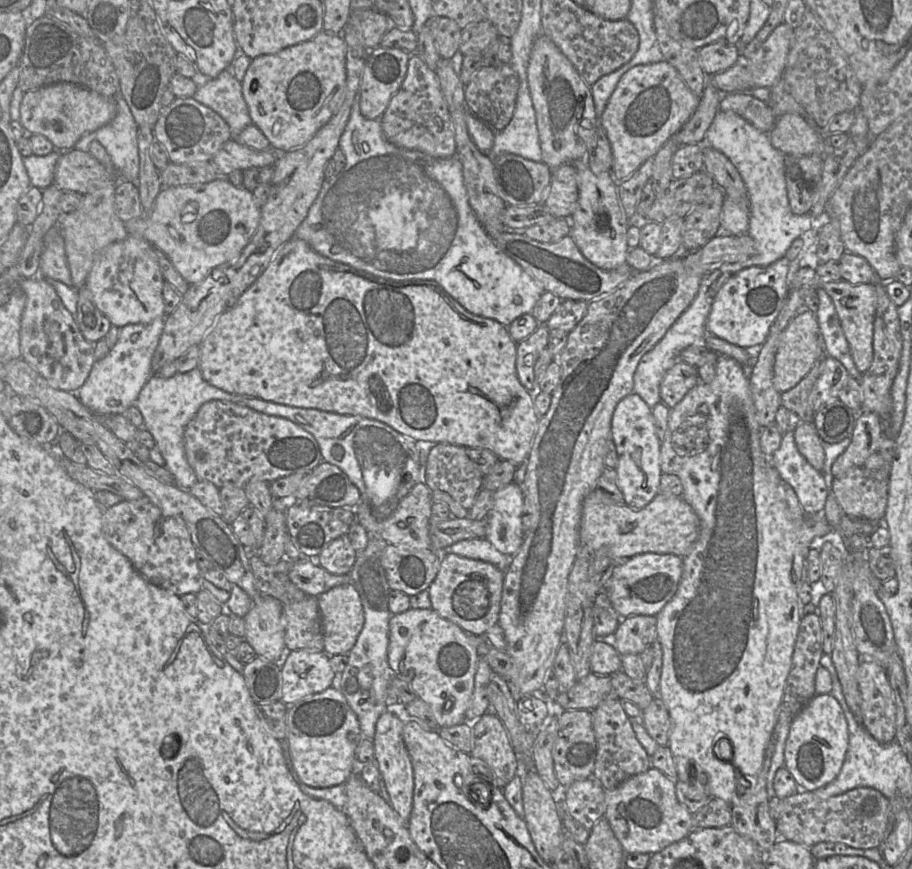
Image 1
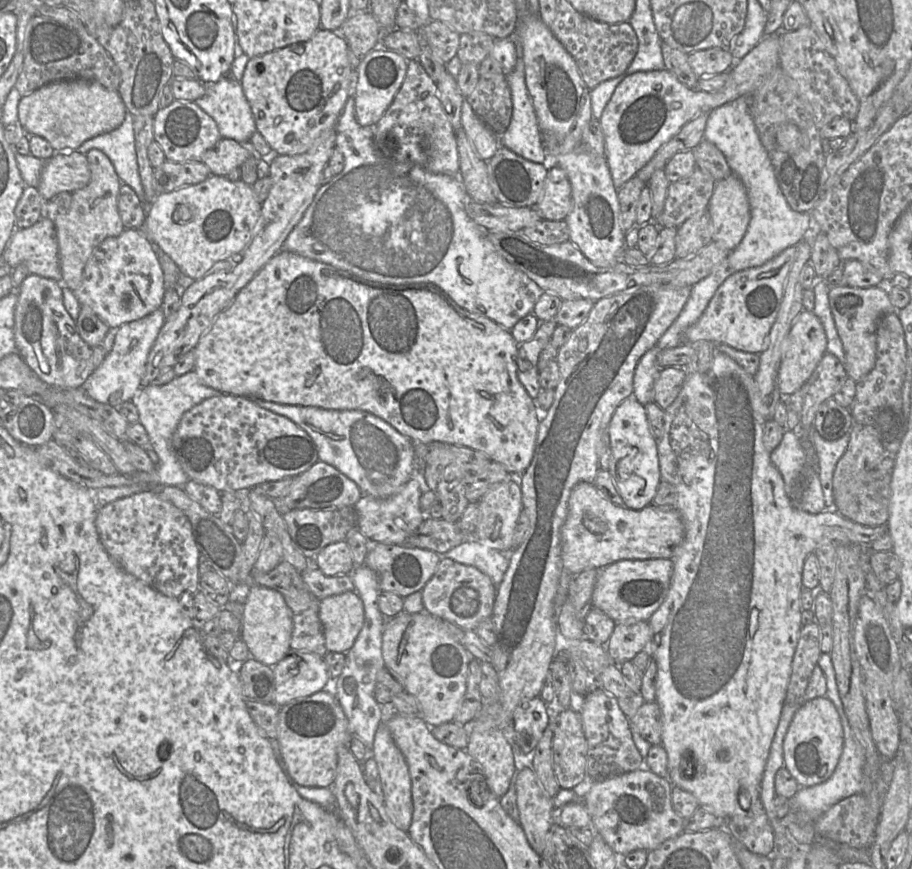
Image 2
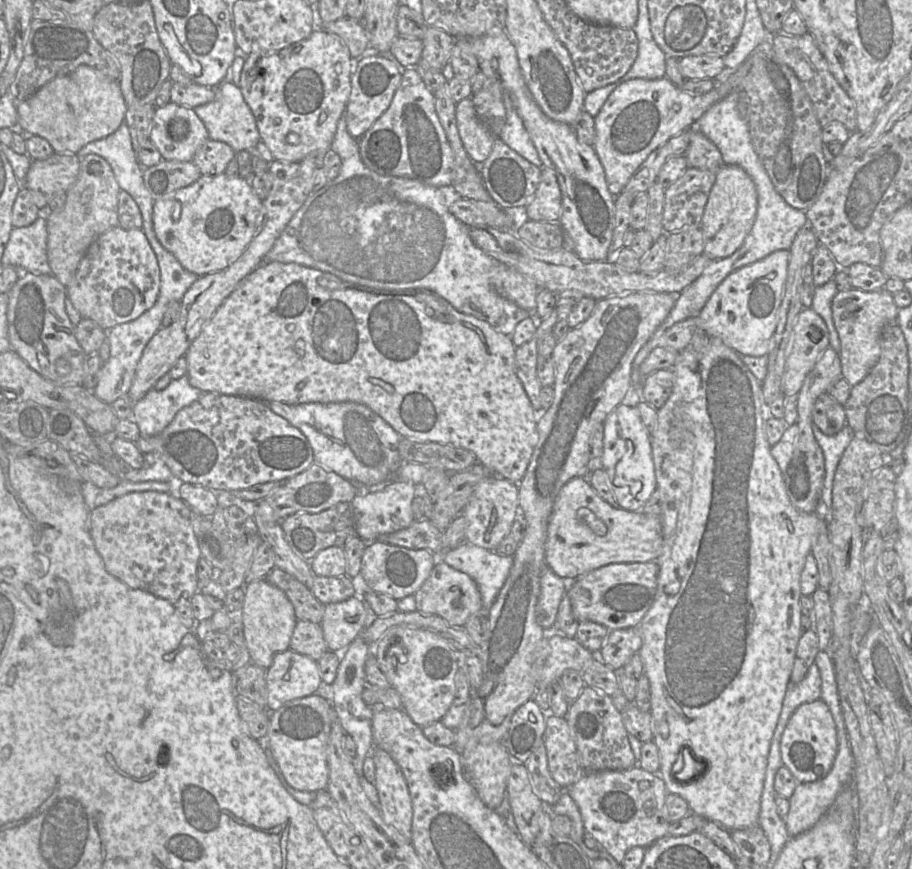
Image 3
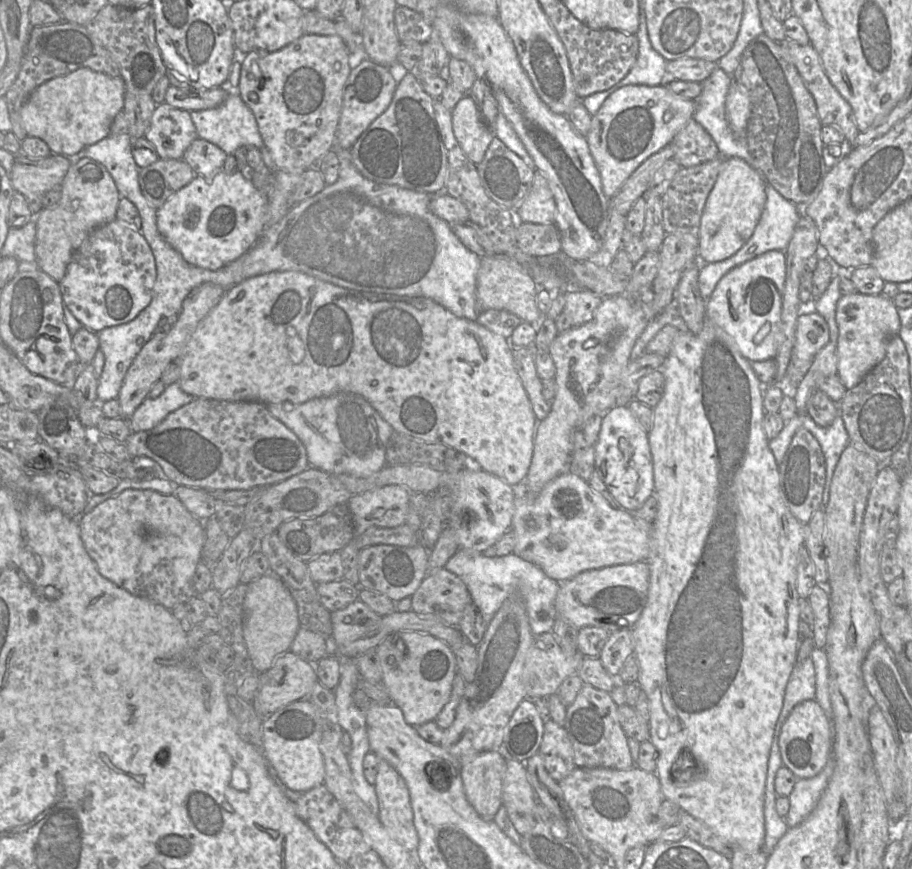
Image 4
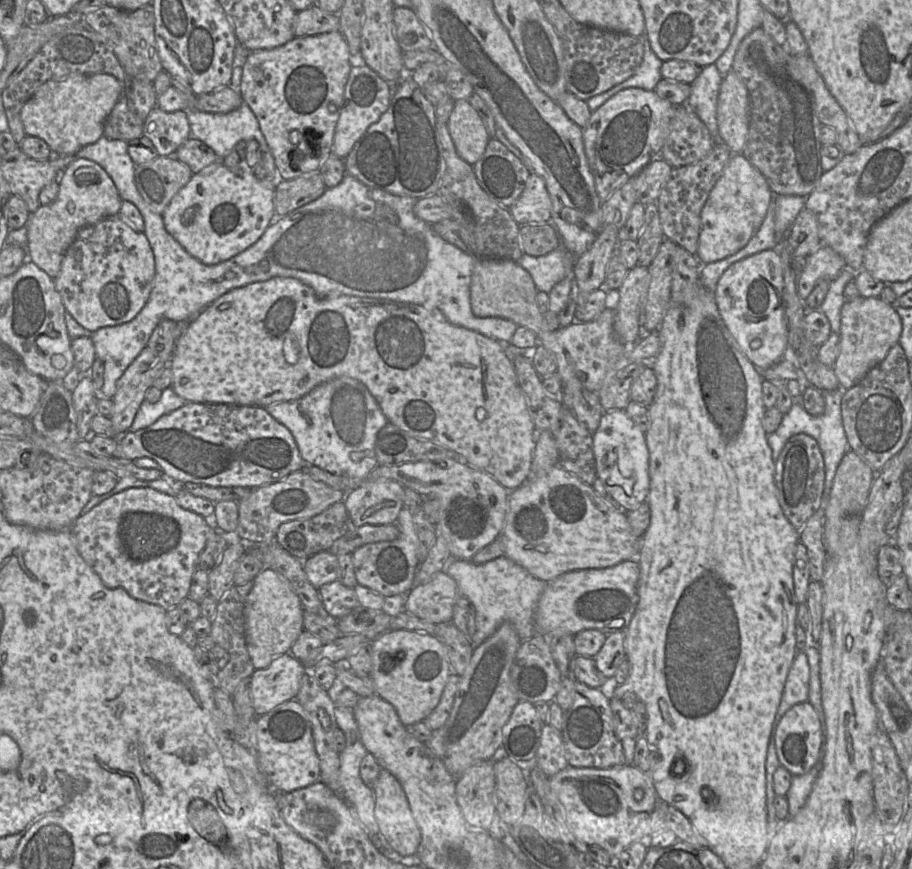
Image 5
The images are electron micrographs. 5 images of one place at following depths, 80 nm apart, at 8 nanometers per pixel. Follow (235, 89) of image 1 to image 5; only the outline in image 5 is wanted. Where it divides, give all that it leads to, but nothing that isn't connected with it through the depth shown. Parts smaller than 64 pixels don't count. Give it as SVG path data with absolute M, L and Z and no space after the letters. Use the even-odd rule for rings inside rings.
M244 101L238 109L226 114L206 113L195 109L183 111L188 116L190 137L204 142L220 159L234 151L236 144L242 140L254 139L263 153L270 151L257 118Z

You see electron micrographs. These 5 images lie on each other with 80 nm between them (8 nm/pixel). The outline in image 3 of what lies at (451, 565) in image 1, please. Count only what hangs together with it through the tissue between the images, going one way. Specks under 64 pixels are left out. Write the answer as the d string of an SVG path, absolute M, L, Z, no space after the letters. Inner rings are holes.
M439 560L430 575L414 593L416 611L425 615L437 615L452 626L464 626L473 614L482 609L482 598L476 582L444 561Z

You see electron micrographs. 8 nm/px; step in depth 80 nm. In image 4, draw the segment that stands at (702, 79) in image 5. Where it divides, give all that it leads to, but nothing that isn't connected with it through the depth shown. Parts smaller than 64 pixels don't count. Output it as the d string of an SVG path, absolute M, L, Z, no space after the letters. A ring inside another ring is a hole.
M717 66L711 75L701 83L702 92L694 100L695 112L693 118L711 135L721 156L724 158L741 158L756 169L756 163L748 150L746 136L738 136L731 128L726 117L725 101L732 82L734 82L733 77Z

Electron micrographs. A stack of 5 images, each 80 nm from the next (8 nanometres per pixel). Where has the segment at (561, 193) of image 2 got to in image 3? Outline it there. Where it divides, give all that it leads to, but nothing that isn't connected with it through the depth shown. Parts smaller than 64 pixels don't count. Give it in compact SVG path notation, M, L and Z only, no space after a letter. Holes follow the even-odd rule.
M542 167L538 188L525 207L528 220L558 222L562 215L562 196L556 173Z

